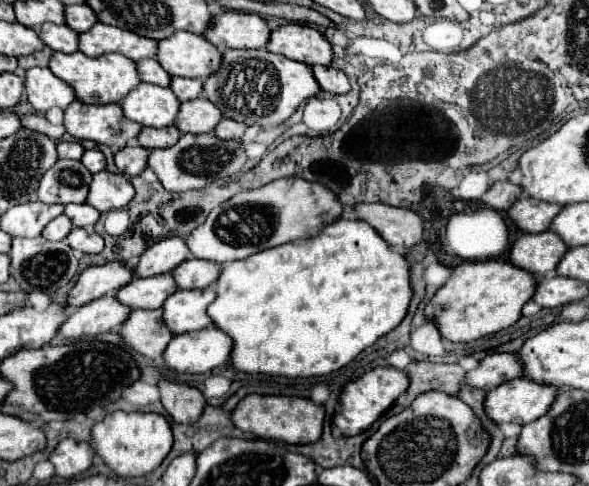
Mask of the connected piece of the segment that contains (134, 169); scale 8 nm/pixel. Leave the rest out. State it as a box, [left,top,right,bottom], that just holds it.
[115,144,149,178]

